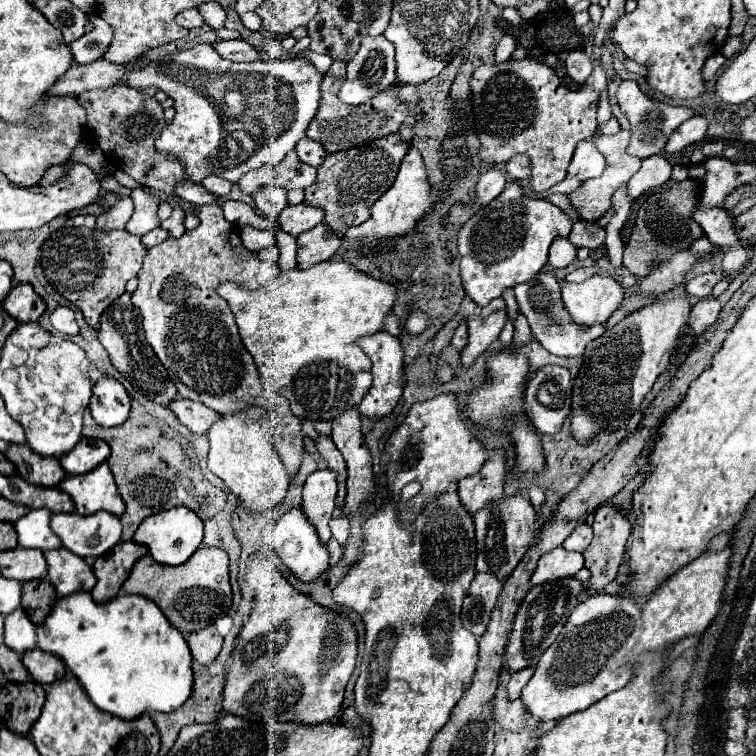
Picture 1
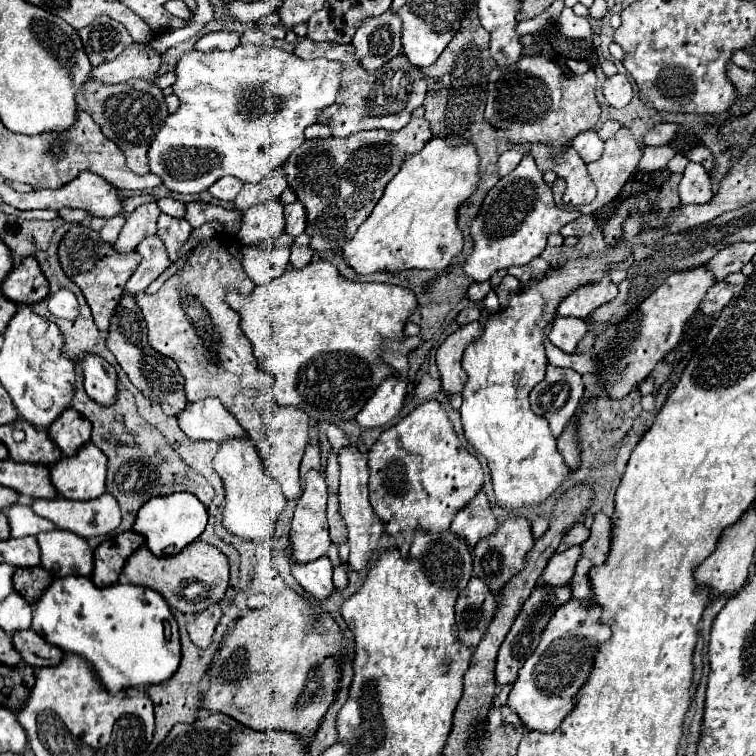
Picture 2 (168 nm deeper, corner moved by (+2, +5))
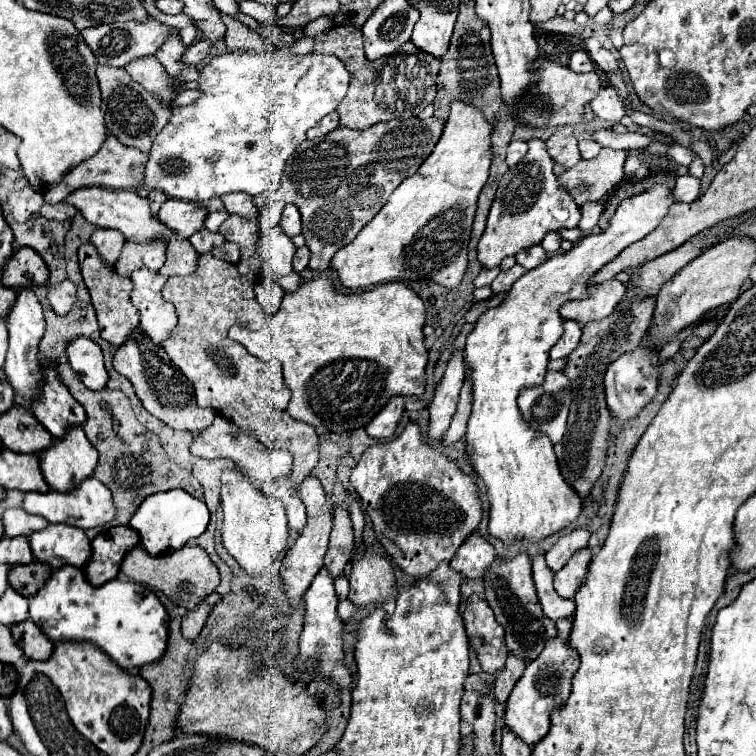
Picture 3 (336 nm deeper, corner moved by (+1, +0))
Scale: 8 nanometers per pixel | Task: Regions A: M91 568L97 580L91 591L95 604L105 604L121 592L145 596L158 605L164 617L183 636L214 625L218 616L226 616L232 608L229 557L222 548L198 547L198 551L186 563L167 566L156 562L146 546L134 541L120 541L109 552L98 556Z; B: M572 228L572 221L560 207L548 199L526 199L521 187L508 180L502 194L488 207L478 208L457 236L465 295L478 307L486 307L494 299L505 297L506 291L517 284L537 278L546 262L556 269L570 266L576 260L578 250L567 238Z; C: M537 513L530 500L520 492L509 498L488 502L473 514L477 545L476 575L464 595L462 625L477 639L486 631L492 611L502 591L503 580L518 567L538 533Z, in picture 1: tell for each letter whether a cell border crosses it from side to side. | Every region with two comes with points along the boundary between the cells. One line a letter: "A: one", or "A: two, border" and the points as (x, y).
A: two, border (148, 553), (131, 568), (120, 587), (122, 591)
B: two, border (566, 237), (557, 236), (551, 242), (548, 248), (547, 261)
C: two, border (477, 571), (489, 571), (502, 581)

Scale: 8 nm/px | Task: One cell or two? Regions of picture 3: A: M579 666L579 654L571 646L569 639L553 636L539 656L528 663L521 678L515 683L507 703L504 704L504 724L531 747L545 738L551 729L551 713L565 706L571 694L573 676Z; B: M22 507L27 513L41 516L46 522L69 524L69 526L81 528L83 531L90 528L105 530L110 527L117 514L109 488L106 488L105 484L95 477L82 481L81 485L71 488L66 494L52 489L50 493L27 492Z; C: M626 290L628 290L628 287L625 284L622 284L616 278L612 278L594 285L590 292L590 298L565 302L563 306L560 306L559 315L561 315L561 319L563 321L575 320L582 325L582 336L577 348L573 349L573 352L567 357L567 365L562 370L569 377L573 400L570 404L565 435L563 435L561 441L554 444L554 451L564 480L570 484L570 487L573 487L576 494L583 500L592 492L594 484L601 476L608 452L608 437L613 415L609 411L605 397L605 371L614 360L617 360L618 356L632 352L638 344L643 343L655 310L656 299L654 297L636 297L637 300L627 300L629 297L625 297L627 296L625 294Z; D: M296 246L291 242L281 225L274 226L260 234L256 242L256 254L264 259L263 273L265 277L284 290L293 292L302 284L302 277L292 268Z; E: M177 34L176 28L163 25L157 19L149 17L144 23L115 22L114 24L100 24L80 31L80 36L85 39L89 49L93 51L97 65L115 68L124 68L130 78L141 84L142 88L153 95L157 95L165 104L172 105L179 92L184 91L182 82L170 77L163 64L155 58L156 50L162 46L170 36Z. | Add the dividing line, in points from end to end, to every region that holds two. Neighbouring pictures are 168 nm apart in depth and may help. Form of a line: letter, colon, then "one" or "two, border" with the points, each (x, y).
A: one
B: one
C: two, border (625, 297), (603, 318), (599, 320), (592, 319), (582, 325)
D: one
E: two, border (153, 55), (145, 55), (133, 59), (124, 67)

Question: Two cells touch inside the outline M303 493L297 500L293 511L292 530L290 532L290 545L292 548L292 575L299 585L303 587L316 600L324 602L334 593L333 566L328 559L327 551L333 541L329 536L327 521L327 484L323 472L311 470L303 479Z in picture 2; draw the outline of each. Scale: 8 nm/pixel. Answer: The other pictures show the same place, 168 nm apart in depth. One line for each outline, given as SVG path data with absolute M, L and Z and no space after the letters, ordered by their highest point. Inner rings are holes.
M311 470L303 479L303 493L300 500L297 500L296 508L293 511L292 530L290 532L290 545L292 548L293 563L306 564L315 562L316 559L327 556L327 551L333 541L329 536L327 521L327 484L323 472Z
M328 556L306 564L292 563L292 575L316 600L324 602L334 593L333 566Z

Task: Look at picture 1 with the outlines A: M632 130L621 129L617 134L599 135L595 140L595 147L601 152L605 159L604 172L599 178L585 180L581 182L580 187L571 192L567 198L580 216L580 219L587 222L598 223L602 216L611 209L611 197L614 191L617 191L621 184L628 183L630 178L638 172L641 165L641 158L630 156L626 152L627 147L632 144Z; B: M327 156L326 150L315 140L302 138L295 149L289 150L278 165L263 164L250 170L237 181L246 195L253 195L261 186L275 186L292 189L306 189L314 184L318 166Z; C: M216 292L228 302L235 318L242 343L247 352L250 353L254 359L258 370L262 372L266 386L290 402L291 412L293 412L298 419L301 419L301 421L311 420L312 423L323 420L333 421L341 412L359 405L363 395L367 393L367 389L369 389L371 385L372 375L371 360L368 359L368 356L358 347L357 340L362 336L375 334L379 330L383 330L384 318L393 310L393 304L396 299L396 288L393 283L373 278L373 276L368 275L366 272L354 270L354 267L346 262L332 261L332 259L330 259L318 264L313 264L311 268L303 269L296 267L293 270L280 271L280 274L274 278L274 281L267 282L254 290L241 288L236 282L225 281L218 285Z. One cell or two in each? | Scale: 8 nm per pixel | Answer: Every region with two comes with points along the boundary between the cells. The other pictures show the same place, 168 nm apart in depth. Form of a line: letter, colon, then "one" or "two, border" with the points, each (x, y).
A: one
B: two, border (295, 149), (297, 157), (315, 169)
C: one

